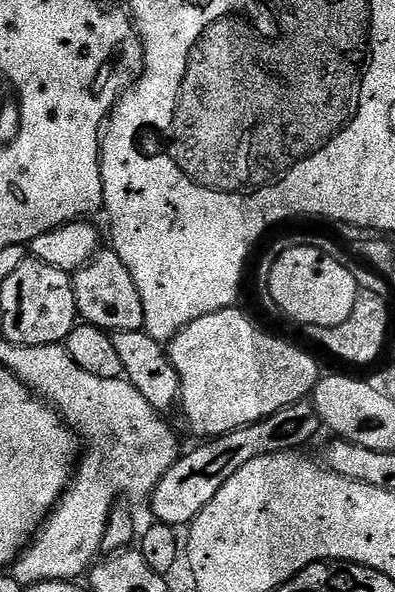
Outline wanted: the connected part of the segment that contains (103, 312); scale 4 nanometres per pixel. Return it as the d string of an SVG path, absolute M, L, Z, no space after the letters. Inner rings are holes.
M111 250L97 251L96 255L72 276L76 311L85 324L92 324L111 334L114 332L139 332L144 327L144 307L138 298L138 286L130 278L130 270Z

